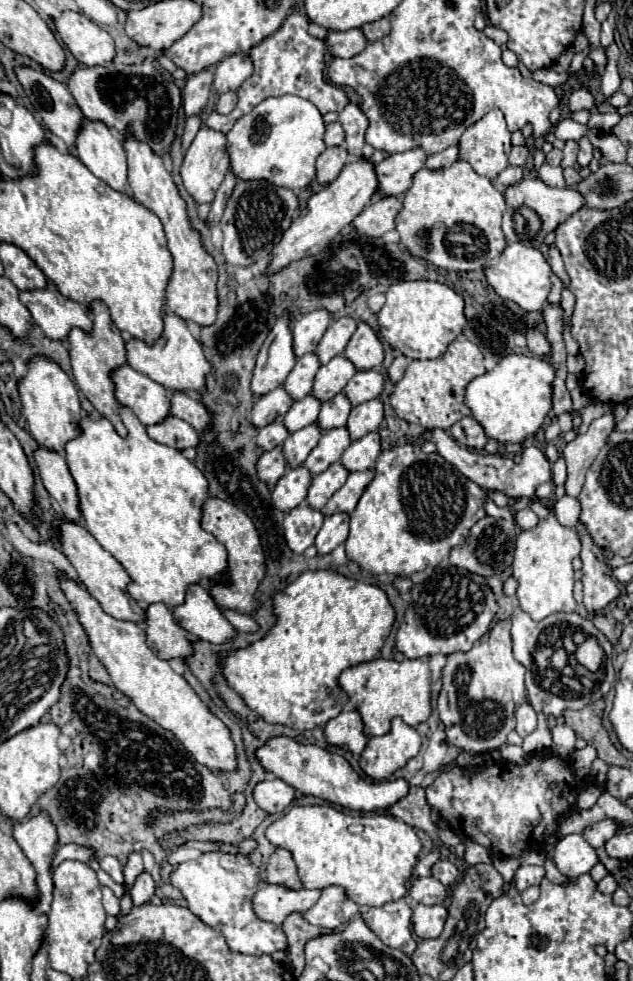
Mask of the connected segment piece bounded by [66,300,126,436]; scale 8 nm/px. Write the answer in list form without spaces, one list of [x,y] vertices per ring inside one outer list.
[[[94,300],[90,304],[90,316],[92,316],[92,330],[86,332],[82,328],[72,328],[68,332],[68,346],[70,346],[70,362],[76,386],[82,390],[82,394],[94,404],[94,408],[112,422],[112,426],[118,430],[118,434],[126,436],[126,428],[122,420],[118,418],[118,402],[114,398],[114,382],[110,378],[110,372],[122,364],[126,364],[126,348],[124,338],[116,324],[110,318],[110,312],[102,300]]]

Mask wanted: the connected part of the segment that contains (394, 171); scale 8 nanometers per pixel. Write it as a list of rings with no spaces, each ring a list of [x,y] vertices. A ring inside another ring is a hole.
[[[406,150],[400,154],[390,154],[374,166],[378,178],[378,194],[382,198],[400,196],[410,188],[410,178],[424,168],[424,150]]]

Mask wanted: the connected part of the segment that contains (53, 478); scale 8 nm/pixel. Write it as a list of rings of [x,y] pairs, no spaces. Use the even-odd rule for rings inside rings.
[[[38,446],[34,450],[34,460],[40,470],[42,482],[50,496],[56,500],[58,508],[62,510],[62,516],[70,518],[72,522],[80,522],[78,490],[74,486],[74,480],[70,478],[70,472],[66,470],[64,456],[50,448]]]

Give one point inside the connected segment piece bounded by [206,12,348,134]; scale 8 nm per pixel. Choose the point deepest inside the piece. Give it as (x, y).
(291, 61)

